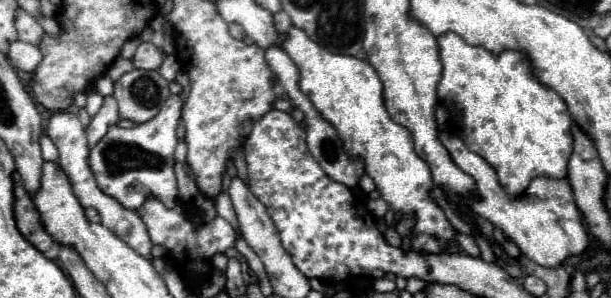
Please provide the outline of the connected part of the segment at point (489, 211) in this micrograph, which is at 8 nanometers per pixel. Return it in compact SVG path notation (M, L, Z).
M443 132L441 142L449 150L453 162L463 172L473 176L473 180L477 182L479 200L467 200L467 204L481 218L485 218L493 226L501 228L503 234L519 246L523 256L527 256L529 260L533 260L535 264L539 264L543 268L559 268L569 256L585 254L585 248L589 248L591 238L579 218L573 190L567 180L551 180L551 178L539 176L529 184L529 188L525 190L525 194L521 198L513 200L501 188L495 168L489 166L481 156L471 152L461 138Z

